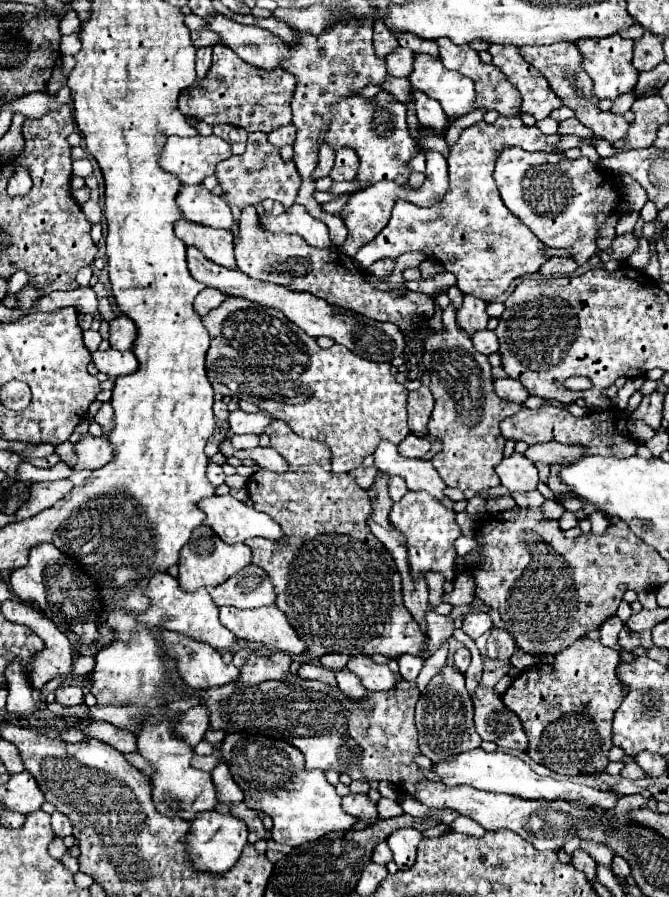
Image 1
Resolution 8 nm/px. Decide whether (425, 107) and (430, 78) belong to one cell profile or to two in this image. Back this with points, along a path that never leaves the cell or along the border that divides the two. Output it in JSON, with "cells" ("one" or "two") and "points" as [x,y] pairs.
{"cells":"two","points":[[412,88],[417,88],[430,98],[437,100],[444,109],[444,112],[449,116],[449,119]]}

